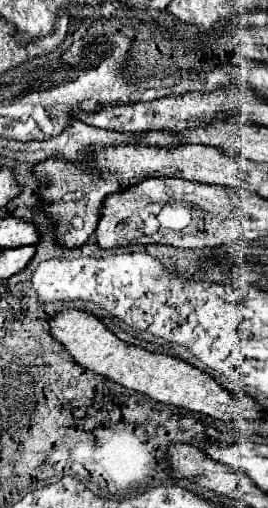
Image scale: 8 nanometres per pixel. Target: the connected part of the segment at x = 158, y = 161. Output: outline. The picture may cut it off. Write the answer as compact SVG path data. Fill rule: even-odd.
M186 144L176 148L160 146L88 146L86 160L70 162L62 158L48 158L34 168L34 174L46 182L42 190L44 210L56 220L56 238L66 248L82 246L96 230L104 198L112 192L120 192L128 186L142 182L144 178L186 178L233 187L229 183L229 156L220 149L201 144Z

